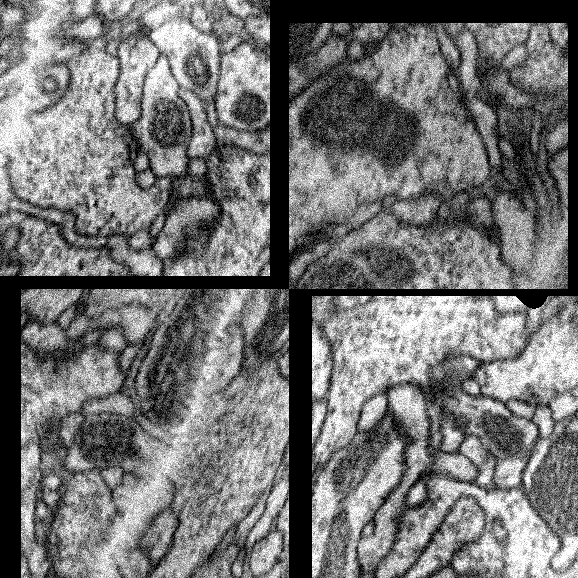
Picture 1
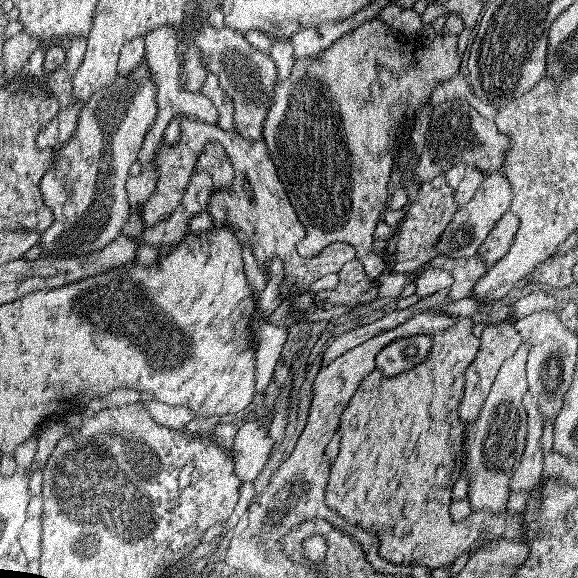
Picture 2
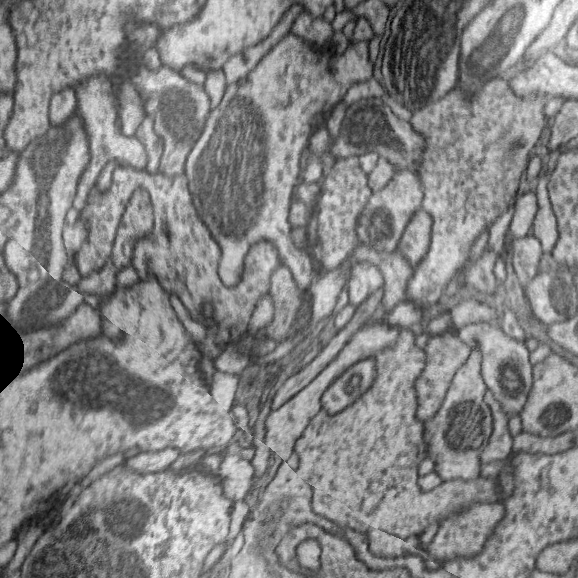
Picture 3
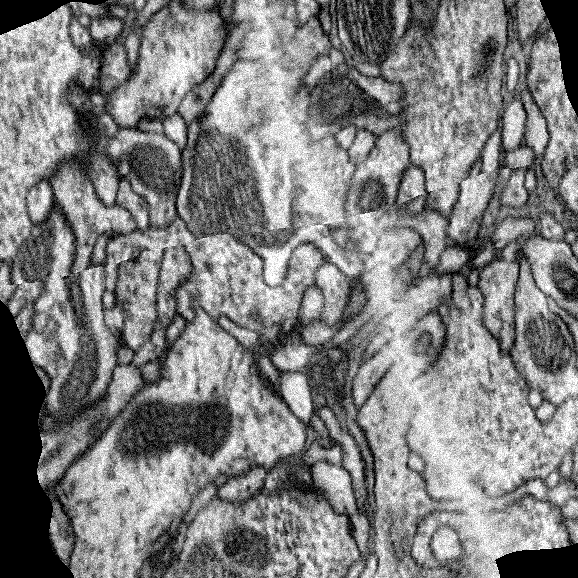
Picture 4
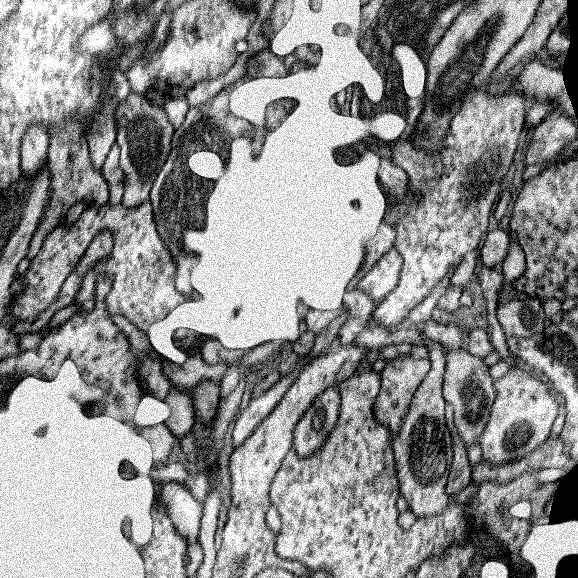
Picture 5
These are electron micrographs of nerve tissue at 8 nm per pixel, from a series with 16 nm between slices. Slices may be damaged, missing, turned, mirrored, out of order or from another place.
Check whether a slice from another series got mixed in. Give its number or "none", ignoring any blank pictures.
none

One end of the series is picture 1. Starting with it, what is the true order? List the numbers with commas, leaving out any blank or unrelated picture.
1, 2, 3, 4, 5

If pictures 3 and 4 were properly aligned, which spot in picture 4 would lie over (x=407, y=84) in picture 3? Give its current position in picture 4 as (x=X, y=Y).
(x=367, y=38)

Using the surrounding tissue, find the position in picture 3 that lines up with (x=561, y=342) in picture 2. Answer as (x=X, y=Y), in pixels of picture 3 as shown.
(x=510, y=351)

